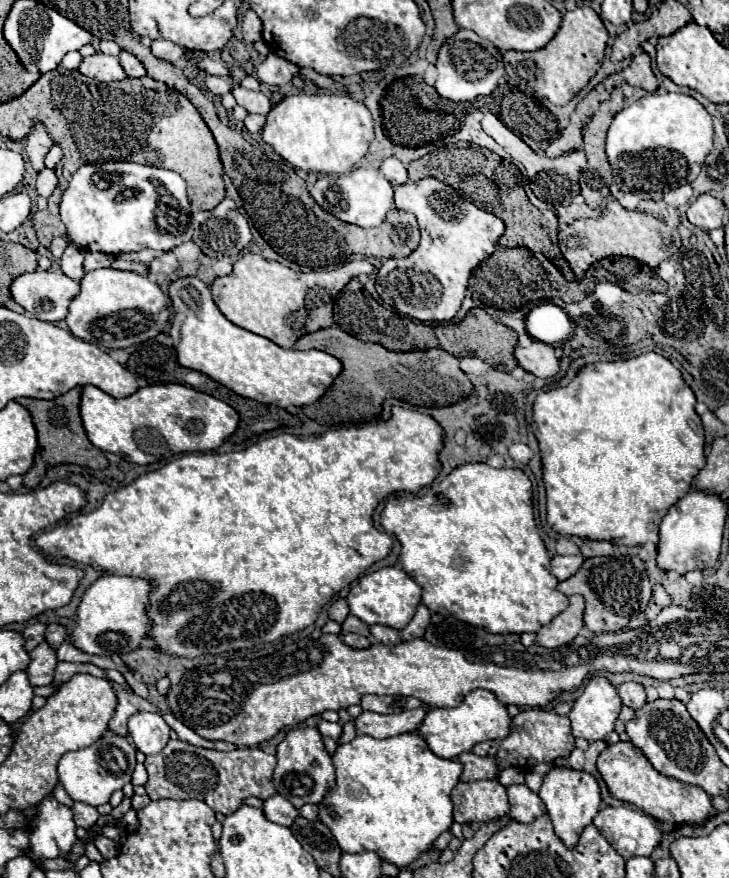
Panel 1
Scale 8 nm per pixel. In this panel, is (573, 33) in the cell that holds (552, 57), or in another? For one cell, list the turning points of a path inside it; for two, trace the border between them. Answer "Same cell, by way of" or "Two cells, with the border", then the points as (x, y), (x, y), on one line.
Same cell, by way of (566, 46)

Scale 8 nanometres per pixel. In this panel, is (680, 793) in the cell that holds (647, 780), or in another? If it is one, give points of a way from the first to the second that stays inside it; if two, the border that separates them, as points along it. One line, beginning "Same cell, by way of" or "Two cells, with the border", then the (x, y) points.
Same cell, by way of (663, 799)

